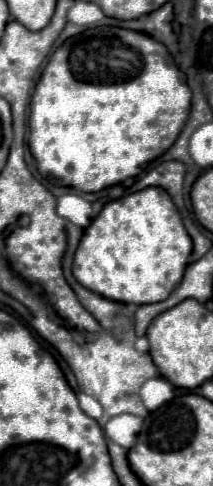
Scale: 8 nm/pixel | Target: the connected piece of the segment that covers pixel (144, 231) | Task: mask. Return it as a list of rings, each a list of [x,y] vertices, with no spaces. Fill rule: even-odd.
[[[145,188],[109,202],[91,222],[91,226],[85,228],[85,234],[75,252],[73,276],[87,290],[101,294],[109,300],[123,304],[153,304],[165,300],[177,288],[183,278],[185,266],[189,264],[191,250],[193,242],[181,222],[179,210],[175,208],[171,196],[163,188]]]

